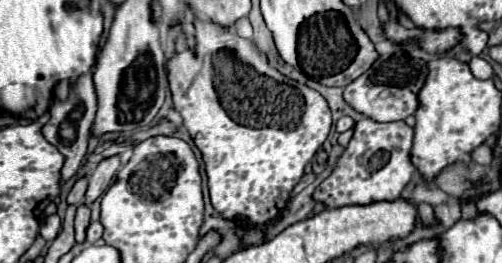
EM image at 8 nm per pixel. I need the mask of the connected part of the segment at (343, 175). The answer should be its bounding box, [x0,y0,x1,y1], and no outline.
[314,118,416,208]

